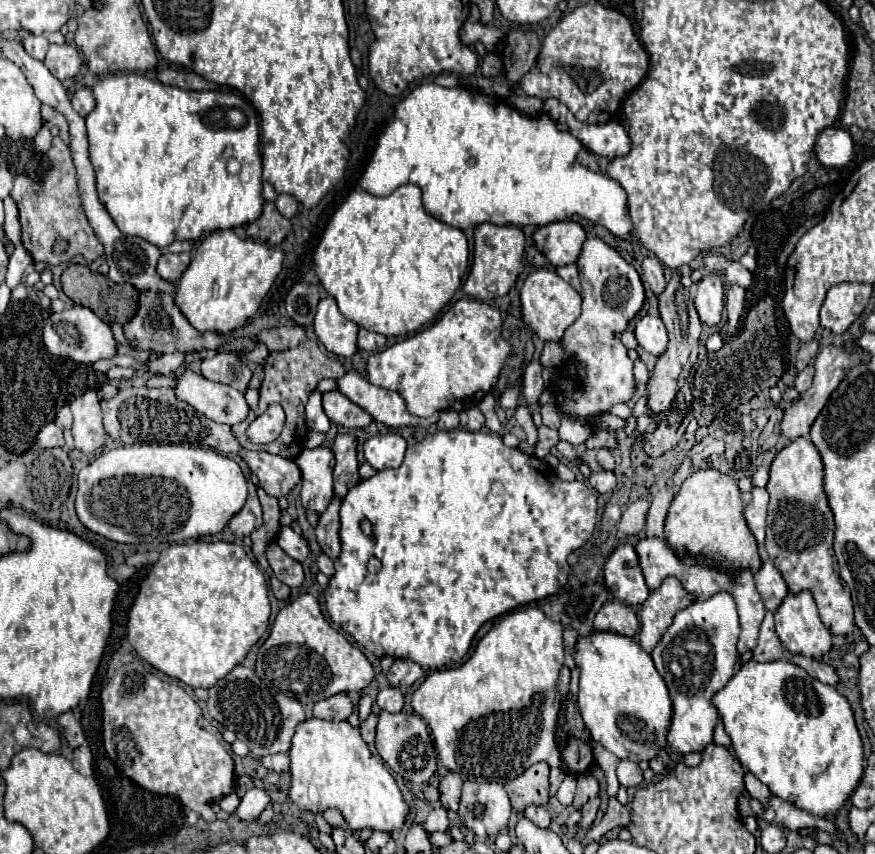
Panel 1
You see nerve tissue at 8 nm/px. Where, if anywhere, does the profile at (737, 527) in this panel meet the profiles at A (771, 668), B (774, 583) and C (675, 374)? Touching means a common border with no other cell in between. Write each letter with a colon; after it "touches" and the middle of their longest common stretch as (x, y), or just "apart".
A: apart
B: touches (759, 564)
C: apart

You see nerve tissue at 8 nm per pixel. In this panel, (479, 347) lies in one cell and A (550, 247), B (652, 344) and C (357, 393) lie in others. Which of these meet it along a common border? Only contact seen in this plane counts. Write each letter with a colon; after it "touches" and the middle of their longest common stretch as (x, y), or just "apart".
A: apart
B: apart
C: touches (400, 397)

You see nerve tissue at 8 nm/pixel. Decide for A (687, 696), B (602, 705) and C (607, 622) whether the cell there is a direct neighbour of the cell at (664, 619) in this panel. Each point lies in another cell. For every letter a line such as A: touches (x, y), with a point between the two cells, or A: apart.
A: touches (671, 622)
B: touches (642, 648)
C: touches (639, 620)

